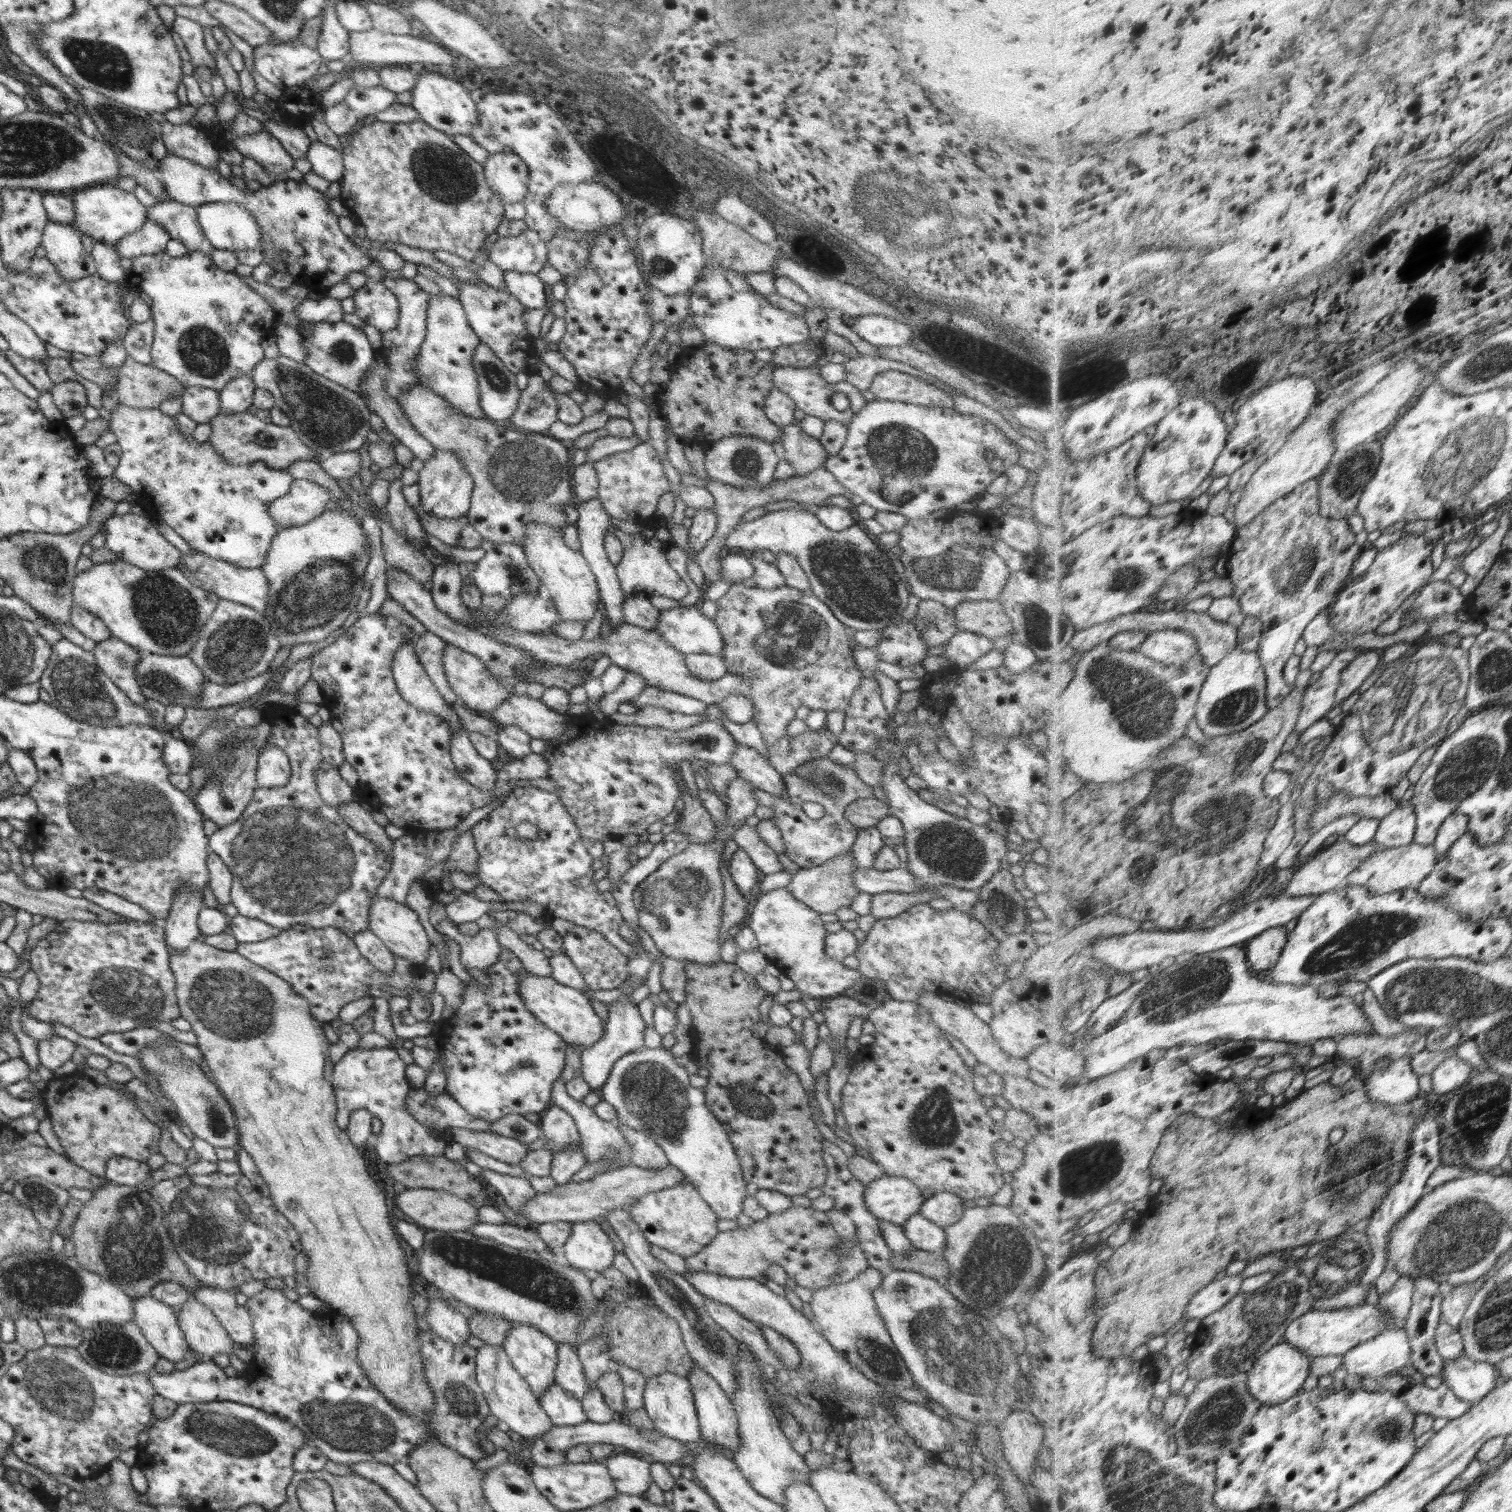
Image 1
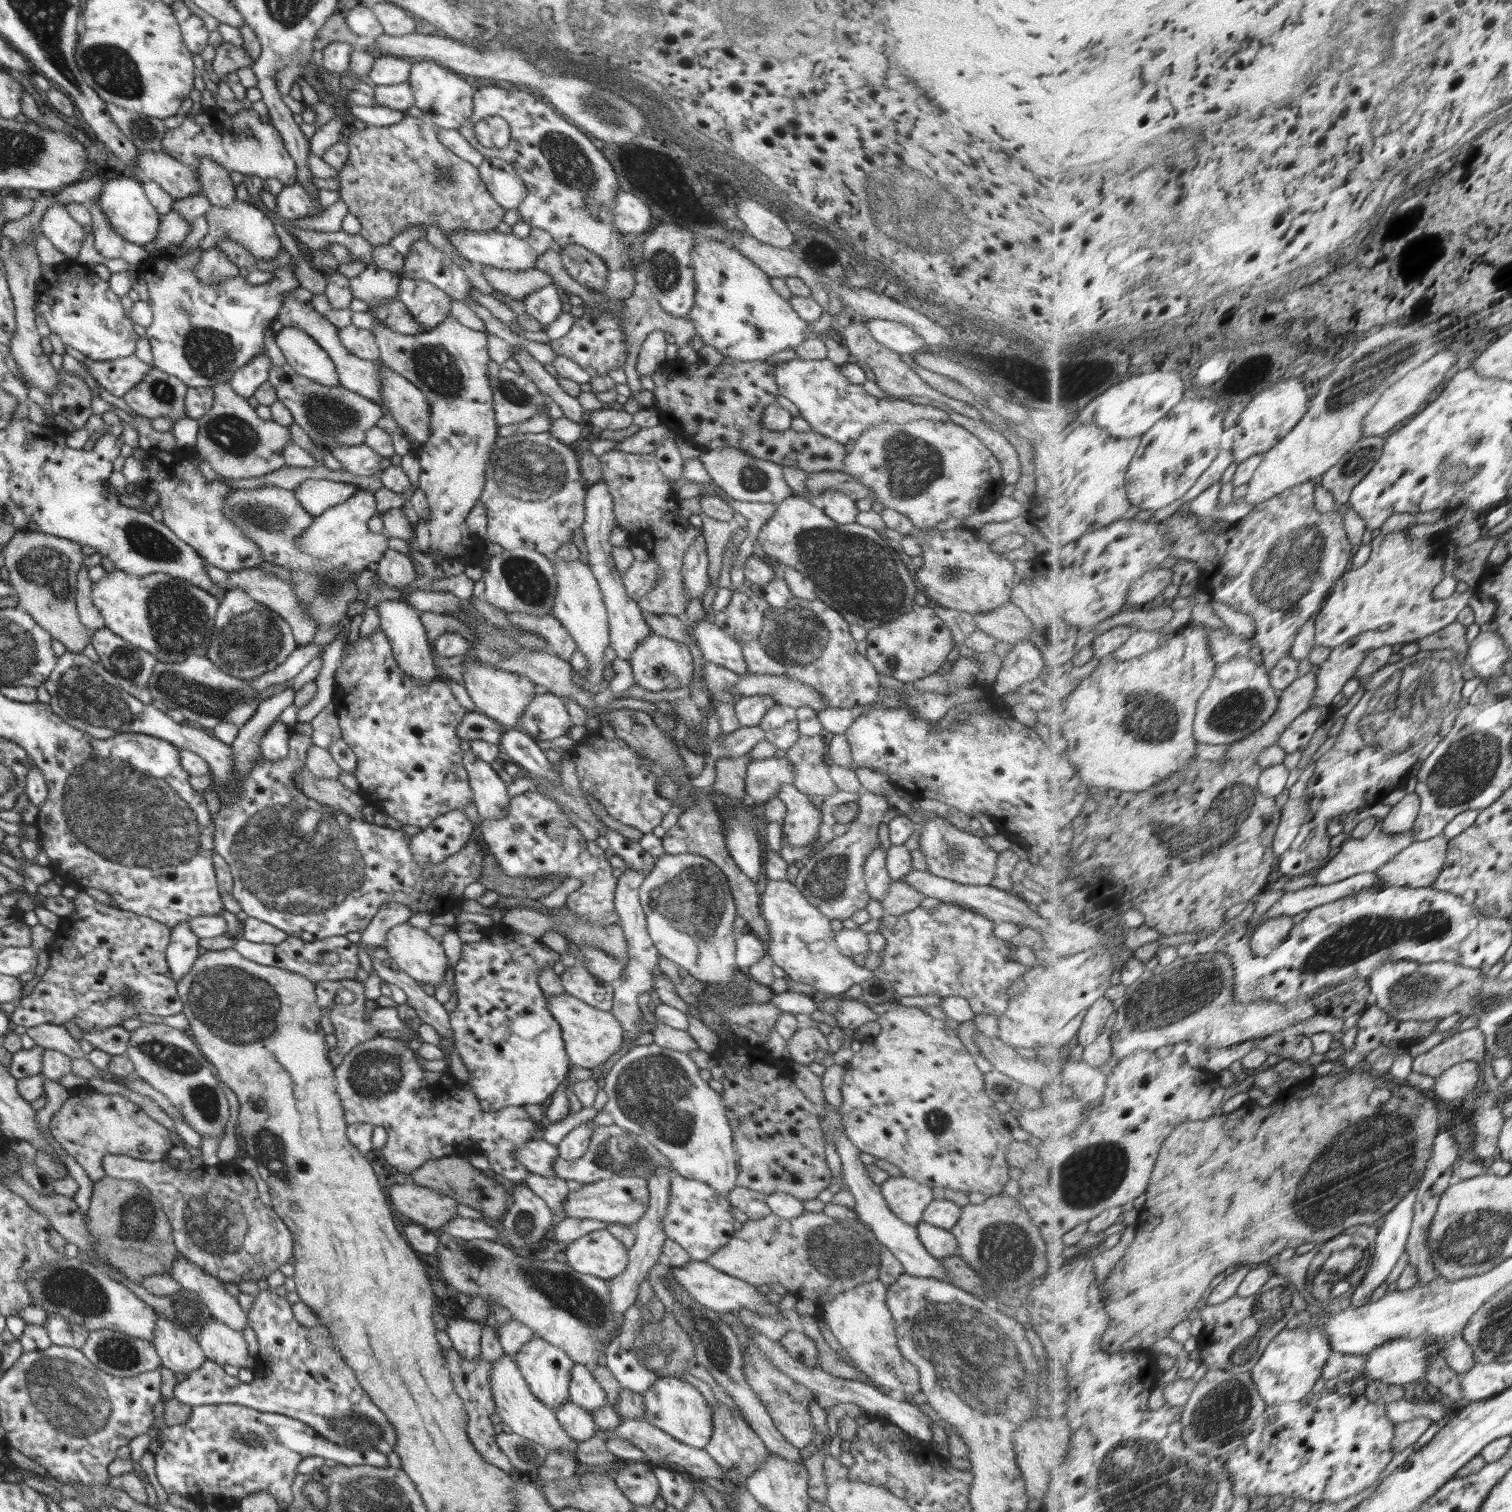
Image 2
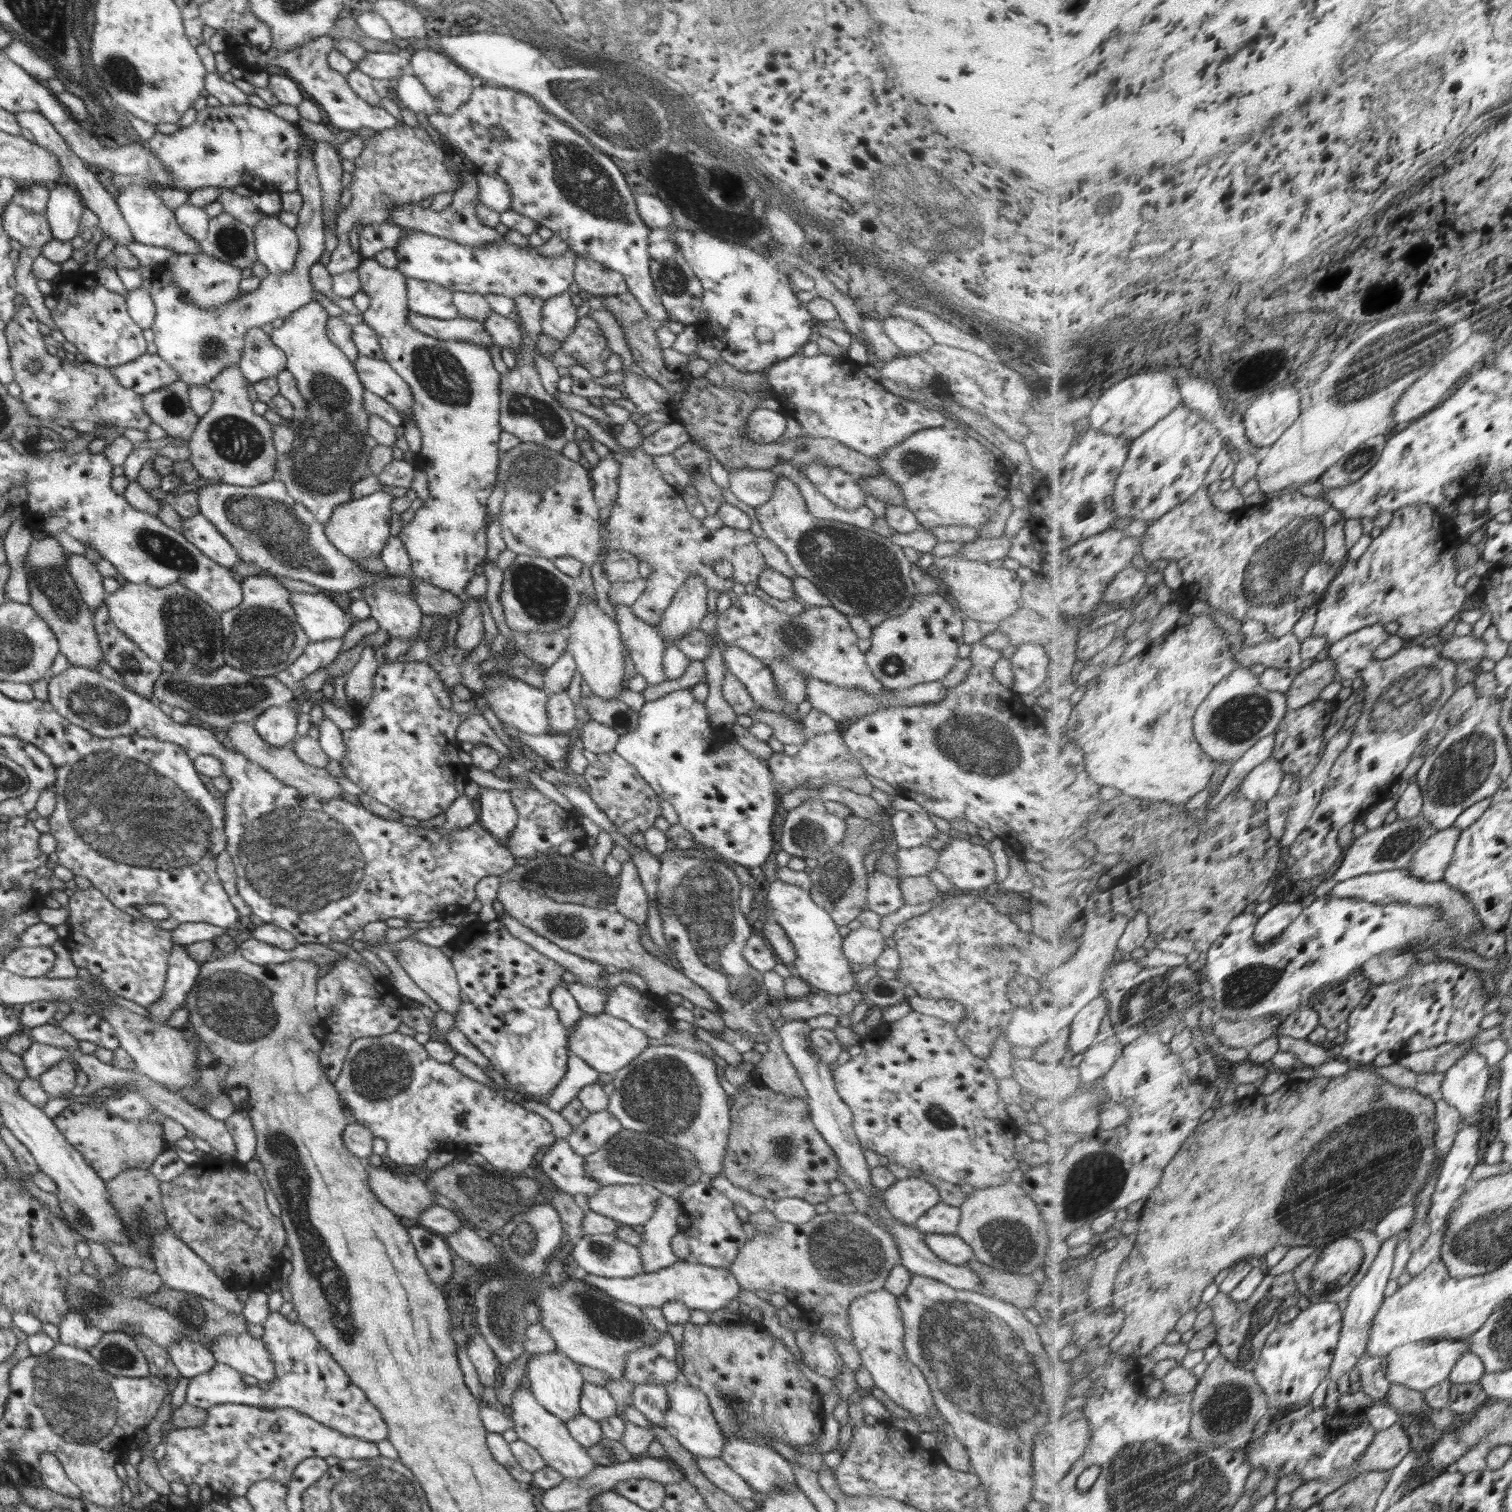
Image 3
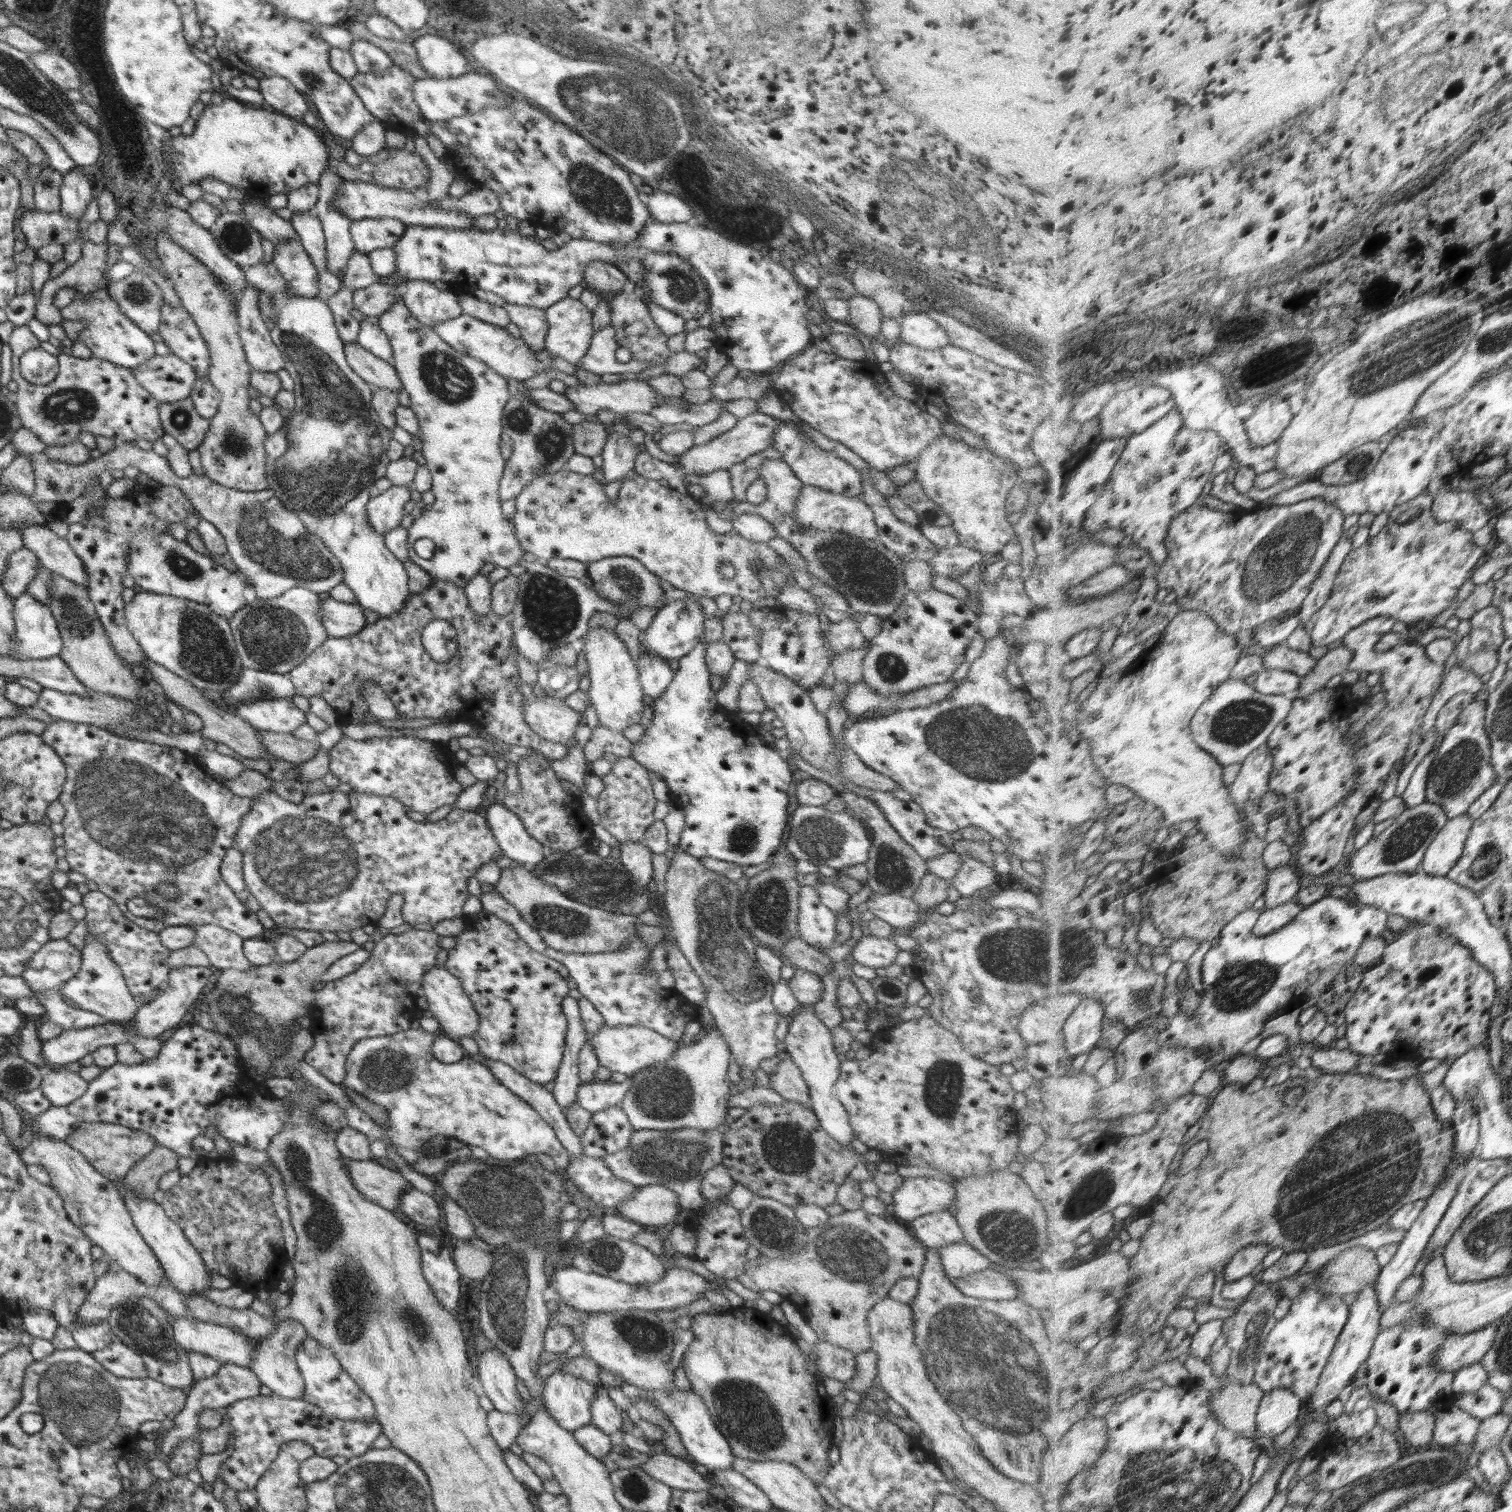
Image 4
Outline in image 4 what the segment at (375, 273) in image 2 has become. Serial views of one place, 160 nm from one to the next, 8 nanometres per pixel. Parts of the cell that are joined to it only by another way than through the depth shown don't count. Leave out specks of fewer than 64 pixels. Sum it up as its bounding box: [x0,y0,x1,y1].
[378,274,524,588]

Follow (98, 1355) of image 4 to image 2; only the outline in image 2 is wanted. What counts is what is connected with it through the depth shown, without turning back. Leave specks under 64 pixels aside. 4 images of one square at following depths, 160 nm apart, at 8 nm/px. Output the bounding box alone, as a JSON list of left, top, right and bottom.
[81,1329,161,1377]

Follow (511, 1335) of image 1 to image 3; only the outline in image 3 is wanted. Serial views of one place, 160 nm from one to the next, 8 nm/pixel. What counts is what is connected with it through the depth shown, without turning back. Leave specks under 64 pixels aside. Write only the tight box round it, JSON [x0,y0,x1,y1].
[524,1352,584,1423]

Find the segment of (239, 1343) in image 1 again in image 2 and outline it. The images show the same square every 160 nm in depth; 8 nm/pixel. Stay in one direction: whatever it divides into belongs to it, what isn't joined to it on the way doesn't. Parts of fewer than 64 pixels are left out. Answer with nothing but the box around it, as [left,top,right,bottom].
[170,1254,247,1331]

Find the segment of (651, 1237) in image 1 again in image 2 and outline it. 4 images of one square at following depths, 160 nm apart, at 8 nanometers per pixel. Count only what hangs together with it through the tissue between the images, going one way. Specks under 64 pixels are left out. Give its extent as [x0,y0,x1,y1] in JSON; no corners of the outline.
[661,1174,735,1262]

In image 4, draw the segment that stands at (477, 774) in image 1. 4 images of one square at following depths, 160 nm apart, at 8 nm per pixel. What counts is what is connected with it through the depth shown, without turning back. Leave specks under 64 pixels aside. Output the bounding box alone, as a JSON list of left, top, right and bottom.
[485,803,547,870]

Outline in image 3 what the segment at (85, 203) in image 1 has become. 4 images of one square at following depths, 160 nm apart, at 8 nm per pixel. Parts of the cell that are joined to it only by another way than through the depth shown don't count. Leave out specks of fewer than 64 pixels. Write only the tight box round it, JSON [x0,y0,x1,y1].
[114,185,202,255]

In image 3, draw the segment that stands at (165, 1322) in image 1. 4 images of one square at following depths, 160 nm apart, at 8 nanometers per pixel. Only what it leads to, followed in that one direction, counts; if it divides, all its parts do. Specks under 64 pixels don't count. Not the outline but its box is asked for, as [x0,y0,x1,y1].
[168,1338,216,1379]

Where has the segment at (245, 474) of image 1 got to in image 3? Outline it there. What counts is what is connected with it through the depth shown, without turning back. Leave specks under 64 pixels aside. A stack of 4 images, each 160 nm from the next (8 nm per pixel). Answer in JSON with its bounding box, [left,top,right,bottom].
[182,513,241,569]

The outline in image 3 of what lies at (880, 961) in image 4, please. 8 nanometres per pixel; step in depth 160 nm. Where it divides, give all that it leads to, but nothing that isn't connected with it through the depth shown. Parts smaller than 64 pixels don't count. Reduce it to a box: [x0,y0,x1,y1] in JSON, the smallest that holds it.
[842,927,885,967]

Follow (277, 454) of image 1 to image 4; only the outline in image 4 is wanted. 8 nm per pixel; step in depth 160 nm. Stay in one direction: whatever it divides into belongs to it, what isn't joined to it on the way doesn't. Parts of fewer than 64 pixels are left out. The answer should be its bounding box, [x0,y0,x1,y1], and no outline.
[154,236,269,492]

